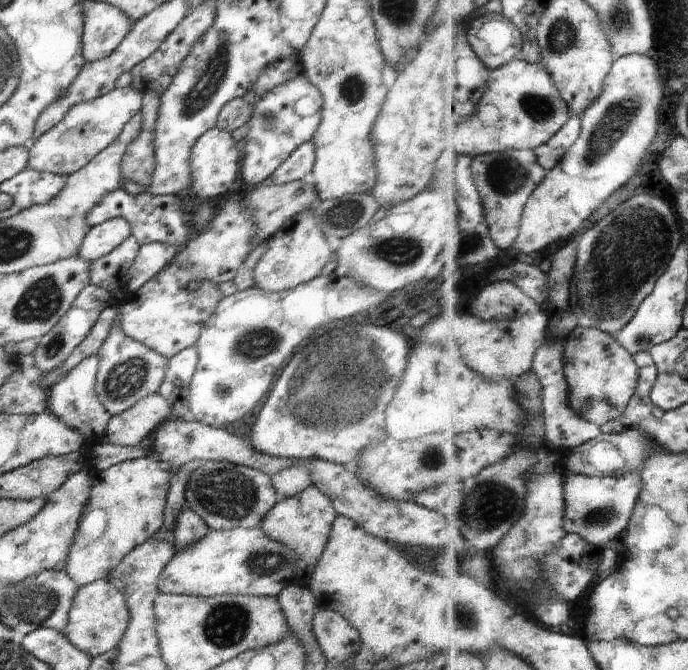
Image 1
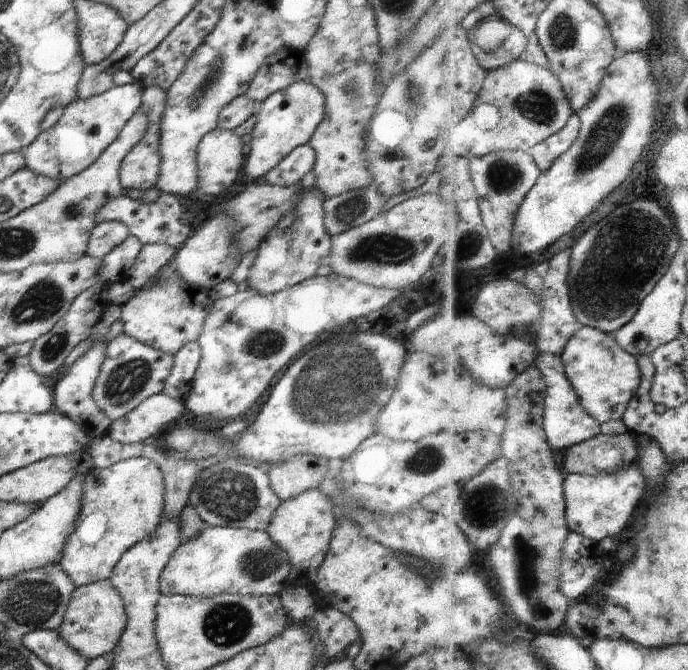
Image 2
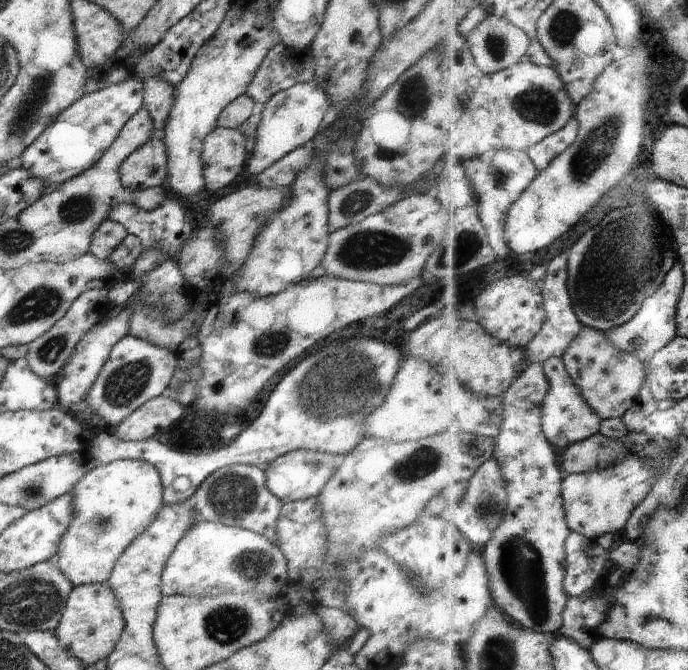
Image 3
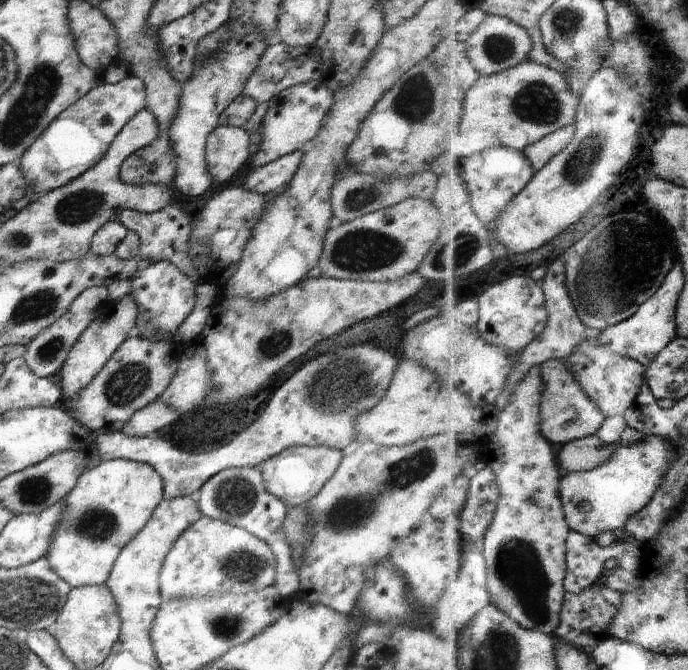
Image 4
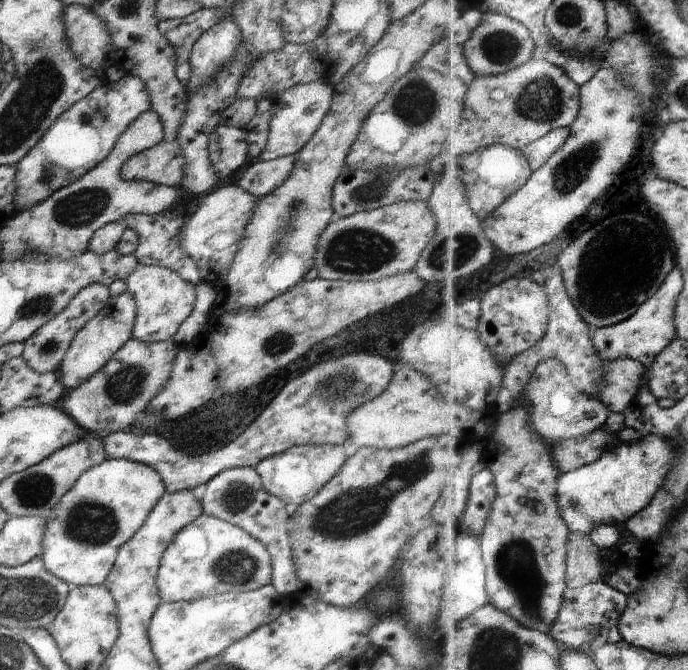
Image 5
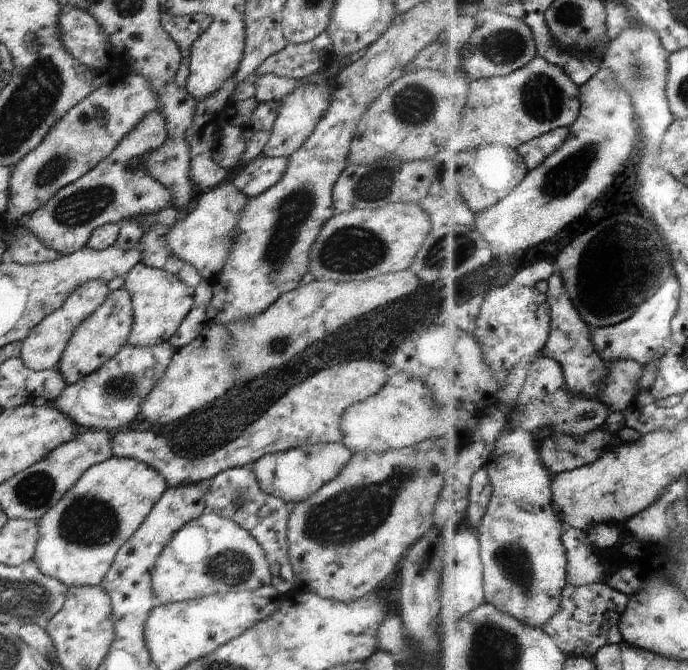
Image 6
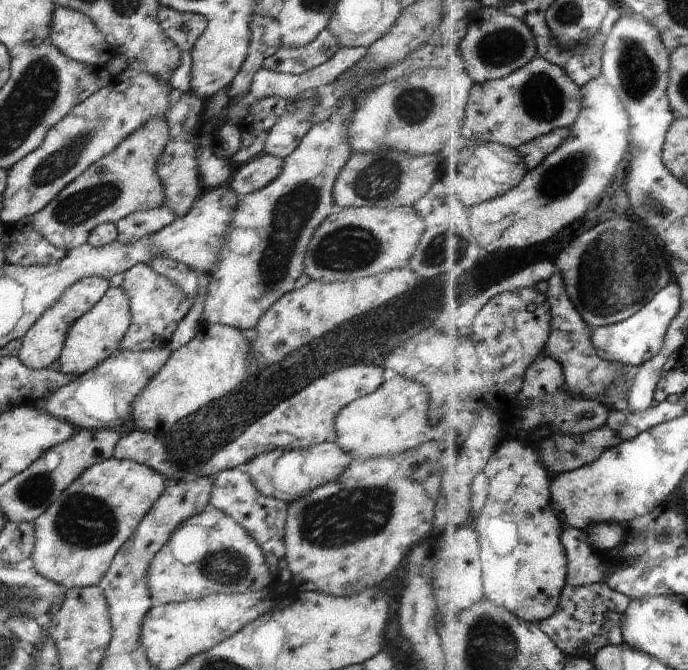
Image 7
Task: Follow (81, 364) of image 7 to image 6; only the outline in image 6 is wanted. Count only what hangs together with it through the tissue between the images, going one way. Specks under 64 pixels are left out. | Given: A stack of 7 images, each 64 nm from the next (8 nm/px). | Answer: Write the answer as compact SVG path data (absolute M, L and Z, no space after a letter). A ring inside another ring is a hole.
M125 289L109 291L105 302L91 316L87 316L67 340L67 346L55 366L63 382L66 385L79 382L81 378L85 378L88 374L95 372L99 366L103 366L126 344L131 324L133 324L133 308L131 308L129 294Z

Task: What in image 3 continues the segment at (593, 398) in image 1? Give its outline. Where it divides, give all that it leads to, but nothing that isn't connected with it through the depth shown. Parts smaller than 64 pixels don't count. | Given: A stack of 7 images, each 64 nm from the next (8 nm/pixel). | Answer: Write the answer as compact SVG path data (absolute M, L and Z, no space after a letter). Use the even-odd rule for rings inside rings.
M584 327L580 336L571 342L562 357L569 376L581 390L585 402L601 416L602 420L622 418L638 398L646 383L646 366L638 356L619 350L607 333L595 328Z

